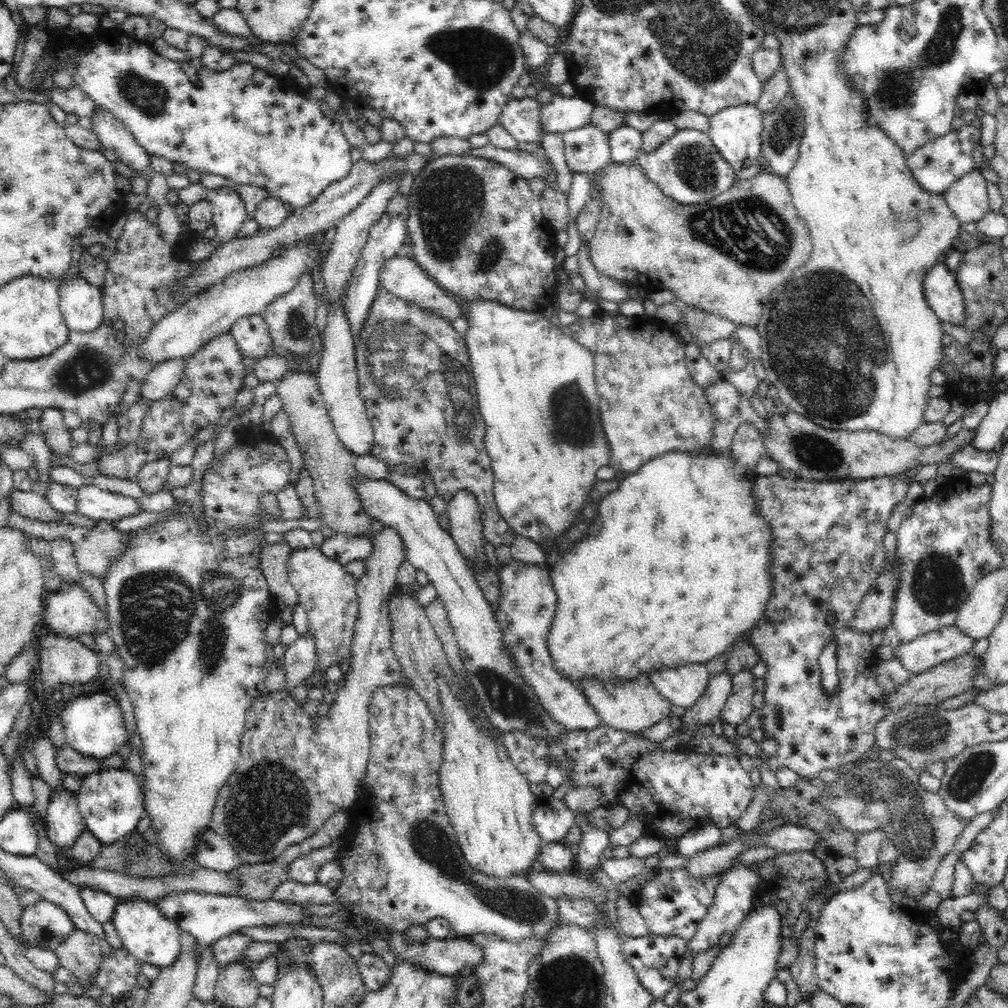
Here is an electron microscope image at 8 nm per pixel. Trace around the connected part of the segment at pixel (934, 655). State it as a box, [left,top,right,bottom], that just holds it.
[893,626,975,675]

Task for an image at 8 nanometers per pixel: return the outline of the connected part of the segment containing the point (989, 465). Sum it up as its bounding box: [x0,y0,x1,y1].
[944,444,999,475]

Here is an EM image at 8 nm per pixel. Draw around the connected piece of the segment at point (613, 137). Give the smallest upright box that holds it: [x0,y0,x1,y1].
[609,126,643,162]

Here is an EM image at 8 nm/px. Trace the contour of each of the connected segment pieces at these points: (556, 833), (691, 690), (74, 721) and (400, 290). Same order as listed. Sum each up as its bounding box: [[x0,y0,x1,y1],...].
[[531,797,575,844],[648,663,710,708],[59,690,129,759],[379,251,464,322]]

